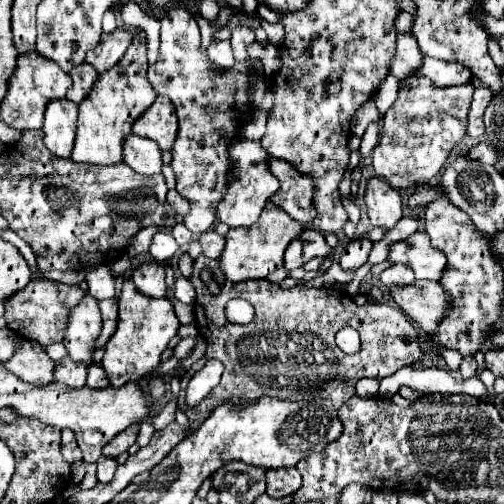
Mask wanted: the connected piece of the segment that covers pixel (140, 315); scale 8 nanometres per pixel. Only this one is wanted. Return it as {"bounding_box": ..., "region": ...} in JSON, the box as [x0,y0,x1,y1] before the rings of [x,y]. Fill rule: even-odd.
{"bounding_box":[102,279,180,385],"region":[[[126,279],[120,295],[118,327],[116,333],[106,343],[106,353],[102,359],[102,367],[108,375],[108,381],[112,385],[120,385],[148,377],[162,363],[162,351],[168,347],[170,339],[178,333],[178,327],[180,321],[176,319],[174,307],[166,297],[164,299],[144,297],[142,293],[136,293],[136,289],[132,289],[132,279]]]}

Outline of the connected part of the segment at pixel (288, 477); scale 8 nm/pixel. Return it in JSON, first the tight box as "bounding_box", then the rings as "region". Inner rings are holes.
{"bounding_box":[266,467,300,499],"region":[[[296,467],[266,469],[266,494],[274,499],[296,493],[300,489],[300,471]]]}

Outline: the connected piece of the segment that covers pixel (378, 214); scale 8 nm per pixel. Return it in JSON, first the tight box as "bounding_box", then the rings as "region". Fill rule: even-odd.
{"bounding_box":[364,177,404,229],"region":[[[372,177],[364,195],[370,223],[382,229],[392,229],[404,217],[404,203],[398,191],[394,191],[384,181]]]}

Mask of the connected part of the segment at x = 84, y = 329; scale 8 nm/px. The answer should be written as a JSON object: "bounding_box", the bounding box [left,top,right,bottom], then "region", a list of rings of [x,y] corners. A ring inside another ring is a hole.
{"bounding_box":[64,297,102,365],"region":[[[84,297],[76,309],[72,309],[72,317],[68,319],[66,339],[64,347],[68,349],[68,355],[76,363],[92,365],[94,363],[94,351],[96,351],[96,339],[102,329],[100,309],[98,301],[94,297]]]}

